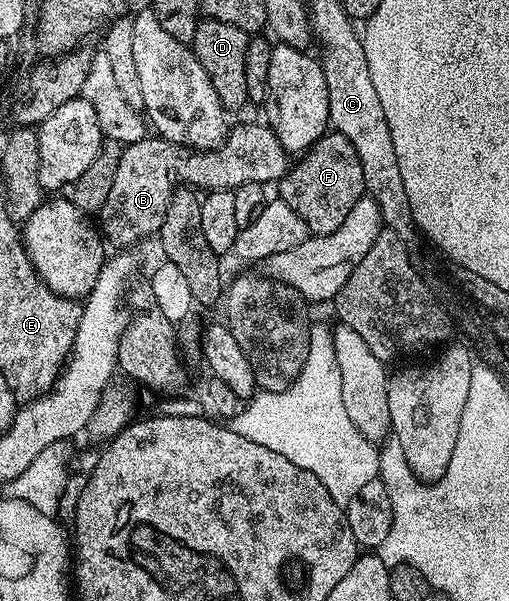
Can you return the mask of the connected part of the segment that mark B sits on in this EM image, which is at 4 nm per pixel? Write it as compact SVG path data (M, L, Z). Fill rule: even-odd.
M240 123L237 127L235 124L222 146L213 151L194 151L191 147L182 147L179 143L159 137L145 137L127 144L120 152L118 170L106 197L106 205L102 205L98 213L98 227L103 238L109 244L112 242L116 249L132 249L139 239L148 239L151 235L153 238L159 232L162 221L166 221L166 209L178 185L187 185L193 189L204 187L205 192L230 191L247 182L270 185L283 179L290 166L290 152L282 145L282 141L278 141L271 127L260 123Z

